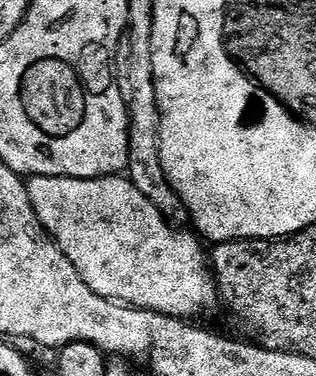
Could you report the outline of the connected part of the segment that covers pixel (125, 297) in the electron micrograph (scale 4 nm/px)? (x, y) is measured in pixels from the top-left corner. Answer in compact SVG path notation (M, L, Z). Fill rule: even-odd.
M123 175L103 176L97 180L34 176L27 181L27 186L34 214L38 214L48 235L59 244L66 258L70 258L82 282L86 282L94 294L104 300L161 312L164 316L196 318L192 316L204 316L215 310L218 305L216 278L201 237L192 230L179 232L171 228L176 226L170 223L169 217L163 216L158 206L154 206L146 194L139 192L138 186L134 186L131 180Z

